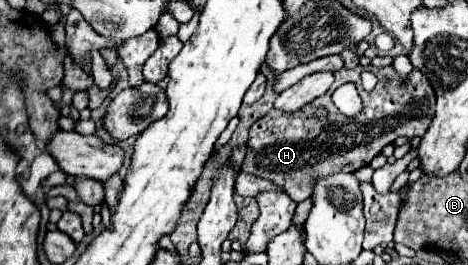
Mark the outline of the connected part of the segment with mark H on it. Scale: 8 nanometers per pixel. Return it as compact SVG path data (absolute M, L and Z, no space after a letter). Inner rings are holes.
M358 66L354 70L342 68L334 76L336 80L332 84L332 90L306 104L298 112L286 114L280 110L270 110L264 118L252 124L242 172L272 180L282 186L294 202L302 202L310 196L310 188L314 188L314 180L318 180L318 176L330 176L334 172L356 172L358 168L370 164L370 160L378 156L380 150L386 144L392 144L396 138L422 136L430 120L434 118L434 88L418 70L410 74L406 86L400 84L400 78L392 66ZM362 70L372 70L378 76L378 84L370 92L366 92L360 84ZM342 82L354 82L362 96L364 108L354 118L342 116L332 102L332 92ZM316 106L324 106L328 110L328 120L318 120L314 116Z

